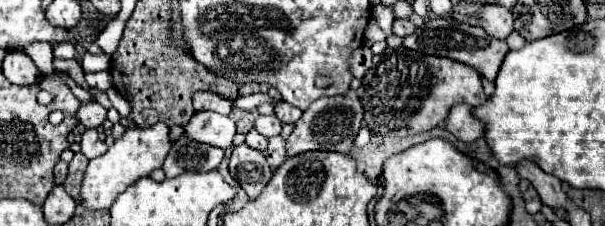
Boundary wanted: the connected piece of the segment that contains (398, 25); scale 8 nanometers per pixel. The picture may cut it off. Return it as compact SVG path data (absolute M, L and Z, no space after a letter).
M396 19L396 21L392 23L392 33L396 33L398 37L406 37L406 35L410 35L414 29L416 29L414 23L408 21L408 19Z

